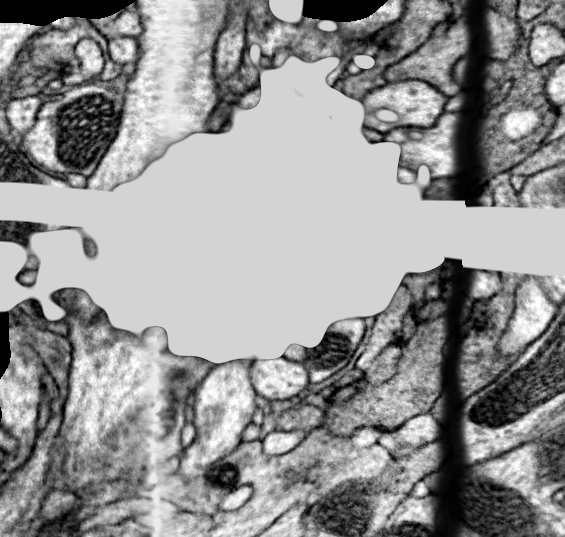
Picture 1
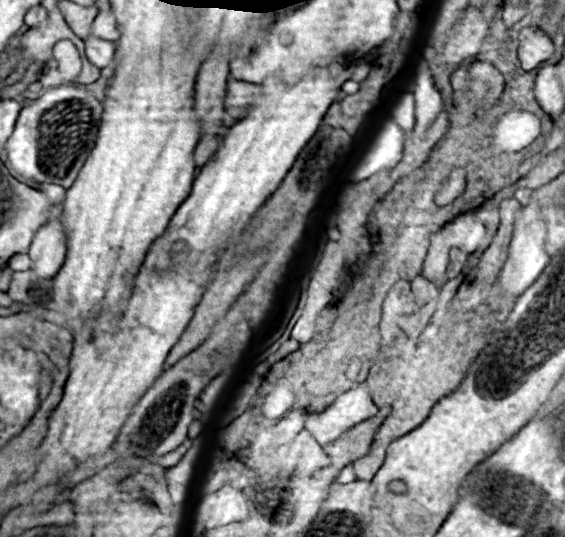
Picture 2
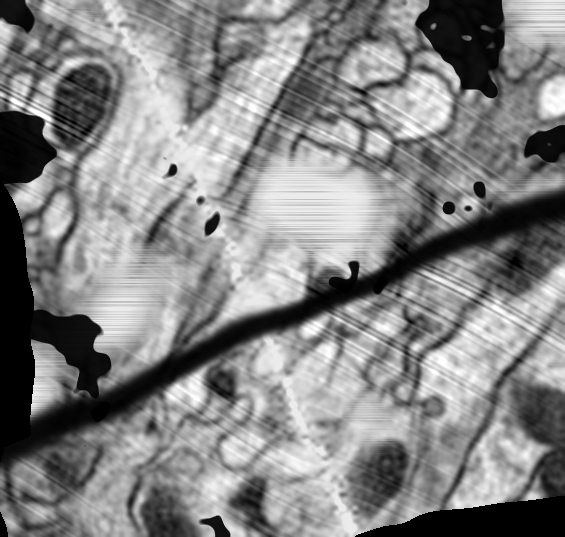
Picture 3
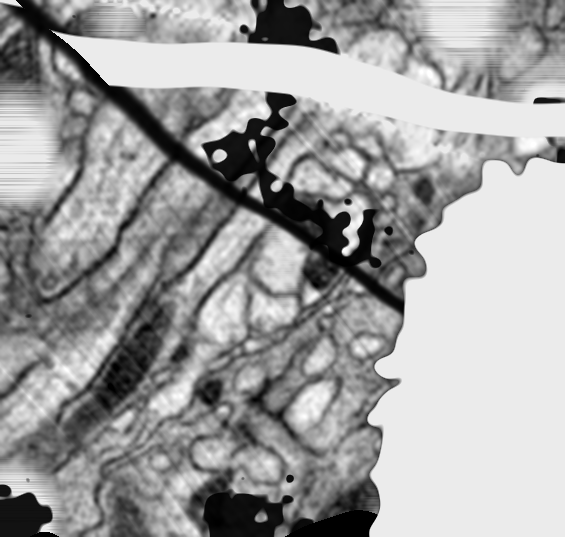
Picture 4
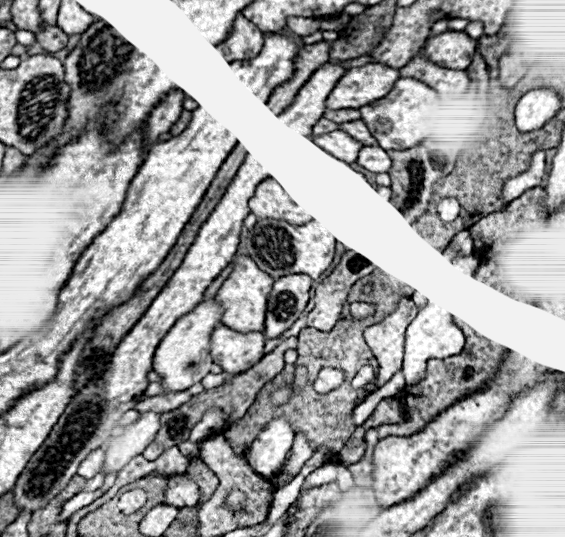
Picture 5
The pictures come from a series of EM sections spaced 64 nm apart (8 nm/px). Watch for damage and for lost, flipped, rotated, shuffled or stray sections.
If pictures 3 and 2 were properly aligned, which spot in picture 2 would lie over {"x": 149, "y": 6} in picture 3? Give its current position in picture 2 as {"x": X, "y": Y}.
{"x": 153, "y": 61}

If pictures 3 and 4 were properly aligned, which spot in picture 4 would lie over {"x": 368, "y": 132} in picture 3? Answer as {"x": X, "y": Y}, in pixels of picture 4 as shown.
{"x": 371, "y": 163}

